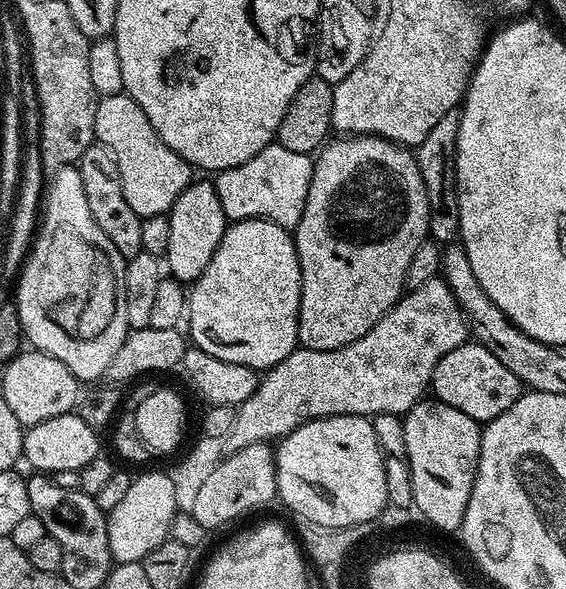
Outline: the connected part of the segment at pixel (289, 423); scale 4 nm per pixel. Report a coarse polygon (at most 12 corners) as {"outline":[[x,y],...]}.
{"outline":[[443,277],[354,344],[263,371],[222,440],[332,414],[403,416],[469,338]]}

